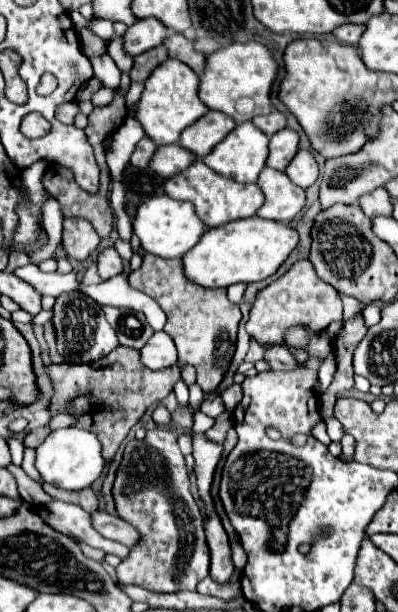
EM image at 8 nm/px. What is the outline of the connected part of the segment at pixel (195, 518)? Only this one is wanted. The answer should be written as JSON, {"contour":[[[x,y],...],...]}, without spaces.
{"contour":[[[148,430],[144,440],[132,440],[126,450],[122,464],[116,474],[116,482],[112,488],[118,516],[130,524],[134,524],[142,536],[140,544],[136,544],[128,558],[120,562],[116,568],[120,584],[142,586],[152,592],[180,592],[180,590],[196,590],[196,584],[208,576],[210,568],[210,550],[204,536],[202,514],[190,492],[190,474],[184,462],[184,456],[178,448],[178,430]]]}

